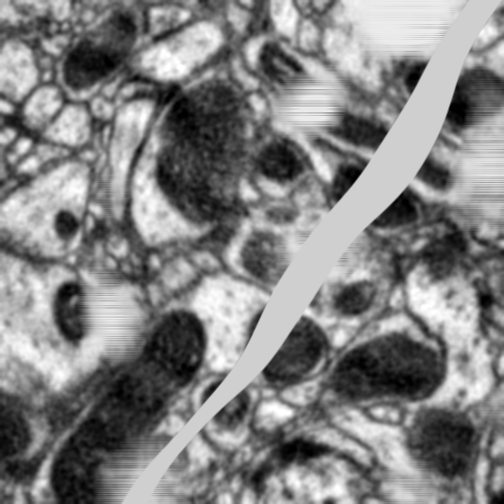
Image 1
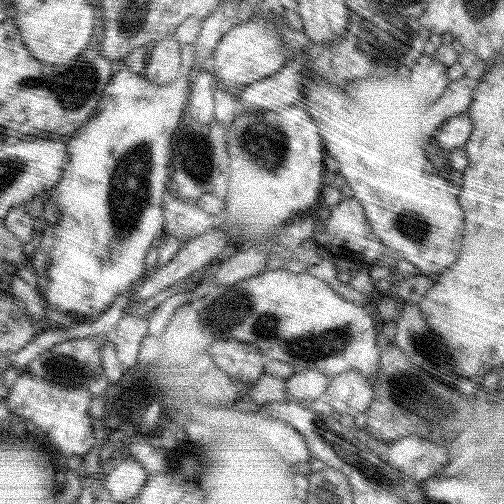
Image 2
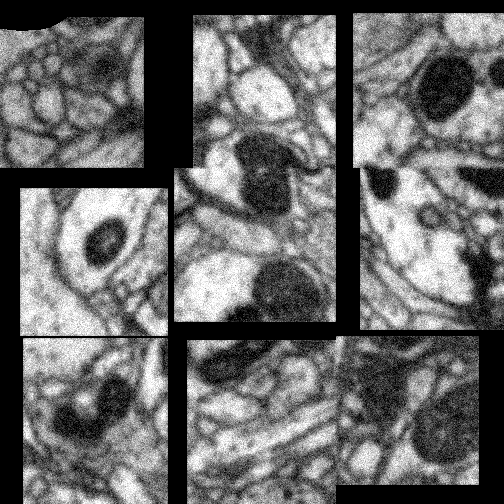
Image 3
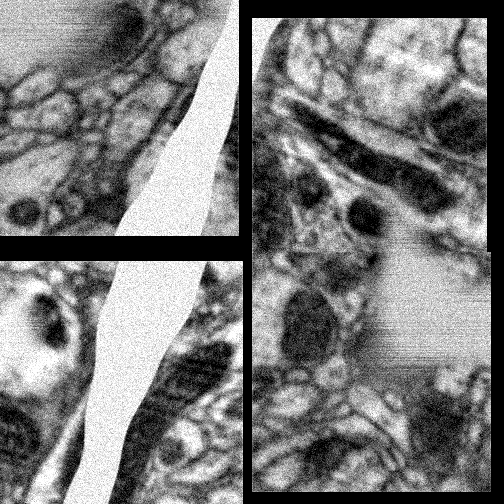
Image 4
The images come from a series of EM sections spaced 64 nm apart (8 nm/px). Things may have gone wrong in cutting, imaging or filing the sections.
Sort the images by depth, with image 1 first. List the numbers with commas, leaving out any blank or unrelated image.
1, 4, 3, 2

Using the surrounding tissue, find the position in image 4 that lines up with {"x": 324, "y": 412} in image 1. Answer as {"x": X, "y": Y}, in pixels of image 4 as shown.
{"x": 352, "y": 398}

